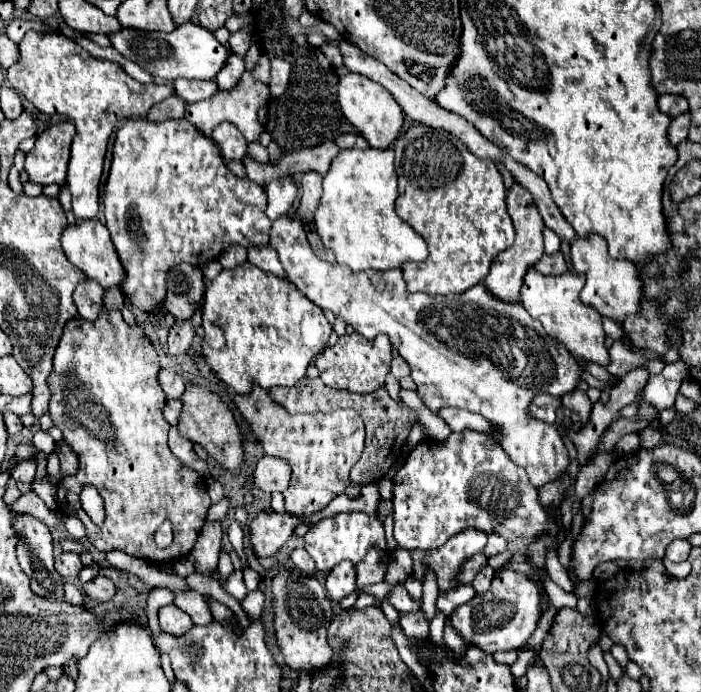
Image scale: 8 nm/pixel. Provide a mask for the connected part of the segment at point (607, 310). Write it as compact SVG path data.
M590 234L590 238L574 238L570 248L570 260L576 274L582 274L586 278L586 286L582 288L582 302L596 308L602 316L612 318L614 322L624 322L628 314L634 314L640 310L642 300L642 282L638 280L638 270L632 262L626 262L624 258L610 258L606 254L606 240L598 238L596 234Z

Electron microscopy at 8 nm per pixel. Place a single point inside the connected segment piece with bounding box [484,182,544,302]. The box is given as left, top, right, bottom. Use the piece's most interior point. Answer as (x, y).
(506, 276)

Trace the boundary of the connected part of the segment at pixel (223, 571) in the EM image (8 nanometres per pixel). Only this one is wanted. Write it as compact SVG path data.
M226 552L220 554L220 562L218 562L218 572L220 572L220 584L226 582L226 578L232 574L232 562L230 556Z

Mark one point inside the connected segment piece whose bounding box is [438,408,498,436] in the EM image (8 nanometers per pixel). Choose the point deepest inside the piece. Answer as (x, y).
(458, 420)

